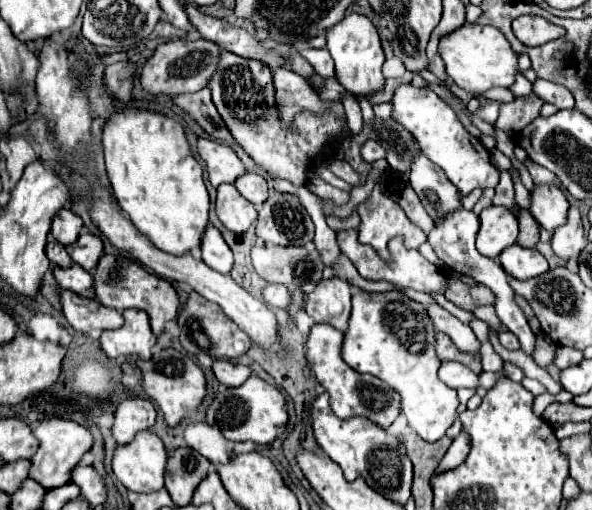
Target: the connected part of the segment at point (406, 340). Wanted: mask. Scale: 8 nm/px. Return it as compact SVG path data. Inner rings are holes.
M357 292L353 296L353 310L349 330L343 340L343 360L357 372L367 372L401 394L401 410L407 416L409 426L427 442L435 442L445 436L457 414L457 392L443 384L437 376L439 358L435 354L435 328L423 304L411 300L403 292ZM409 348L423 348L421 352L409 352Z

